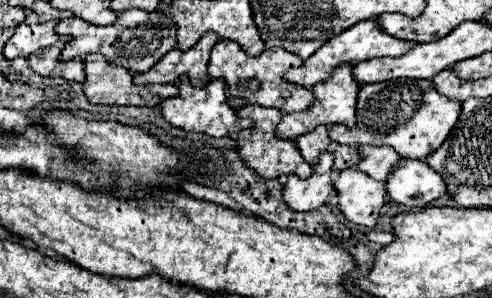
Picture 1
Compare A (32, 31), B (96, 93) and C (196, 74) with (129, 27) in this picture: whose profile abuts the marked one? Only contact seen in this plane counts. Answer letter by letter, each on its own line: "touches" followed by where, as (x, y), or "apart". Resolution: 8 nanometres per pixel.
A: touches (61, 34)
B: touches (108, 60)
C: touches (156, 62)

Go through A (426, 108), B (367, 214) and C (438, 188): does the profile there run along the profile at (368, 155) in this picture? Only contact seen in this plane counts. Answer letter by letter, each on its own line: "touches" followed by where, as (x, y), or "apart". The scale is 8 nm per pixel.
A: touches (383, 145)
B: touches (370, 175)
C: touches (393, 168)

